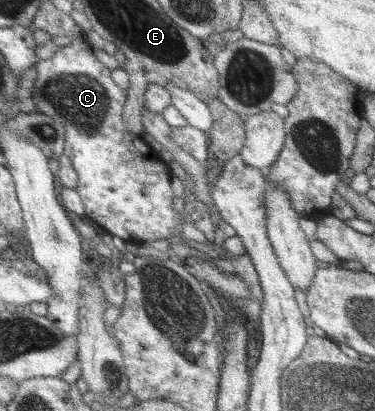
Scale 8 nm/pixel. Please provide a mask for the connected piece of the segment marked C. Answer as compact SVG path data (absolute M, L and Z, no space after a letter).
M71 38L70 44L57 46L51 59L39 60L35 70L37 79L33 84L32 94L35 108L40 114L52 117L66 131L64 156L69 158L71 167L77 174L76 191L83 202L84 216L97 223L105 233L119 237L129 246L150 240L164 240L174 236L173 234L181 237L183 224L189 220L194 223L198 219L194 213L189 216L173 208L176 197L171 190L170 169L158 155L153 154L153 150L141 137L133 137L125 129L122 113L127 91L114 83L111 69L93 55L88 40Z

